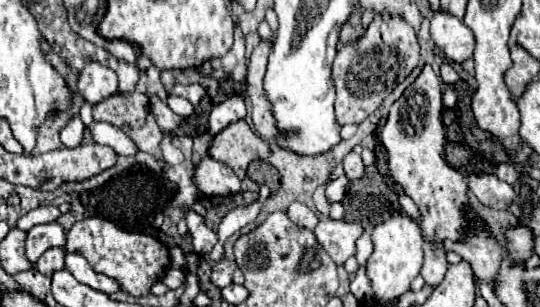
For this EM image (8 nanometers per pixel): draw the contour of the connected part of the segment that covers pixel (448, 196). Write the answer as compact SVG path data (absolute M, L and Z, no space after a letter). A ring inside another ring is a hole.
M426 65L420 77L404 91L404 95L390 107L388 119L378 133L380 145L388 155L388 173L402 185L404 193L420 209L420 227L424 233L424 265L420 275L432 287L436 287L446 273L444 241L462 241L466 227L472 221L466 217L470 211L468 185L460 171L444 161L444 123L442 123L442 87L438 75ZM422 117L422 119L420 119Z

